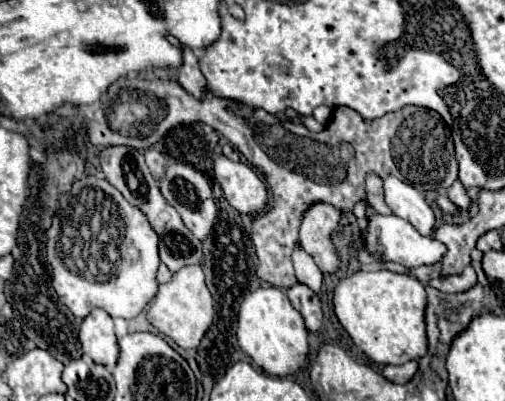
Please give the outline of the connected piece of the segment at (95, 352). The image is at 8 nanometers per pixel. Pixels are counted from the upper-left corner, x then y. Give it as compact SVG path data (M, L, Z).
M94 309L88 317L84 317L80 325L80 345L86 355L92 357L94 363L100 363L104 367L114 367L118 361L118 343L114 335L112 317L102 311Z

